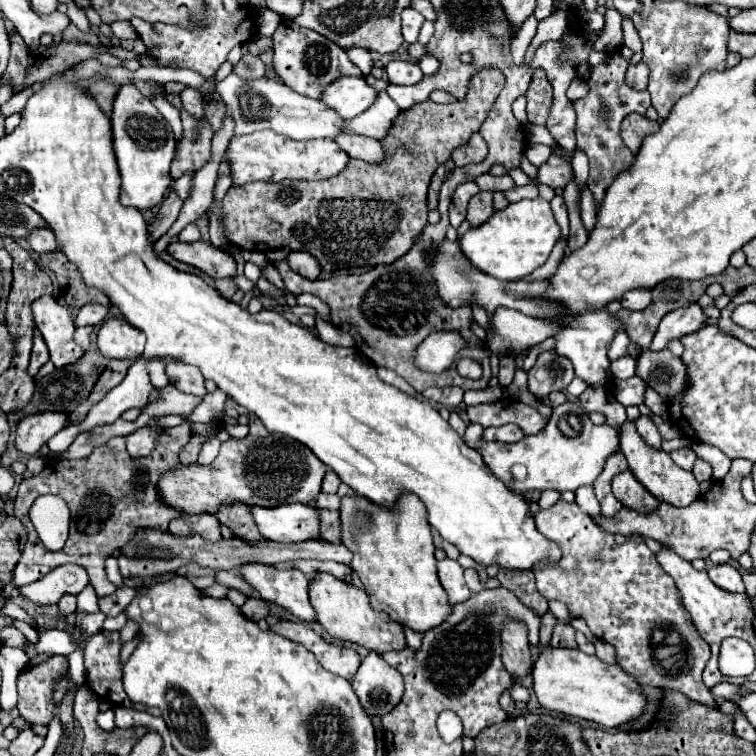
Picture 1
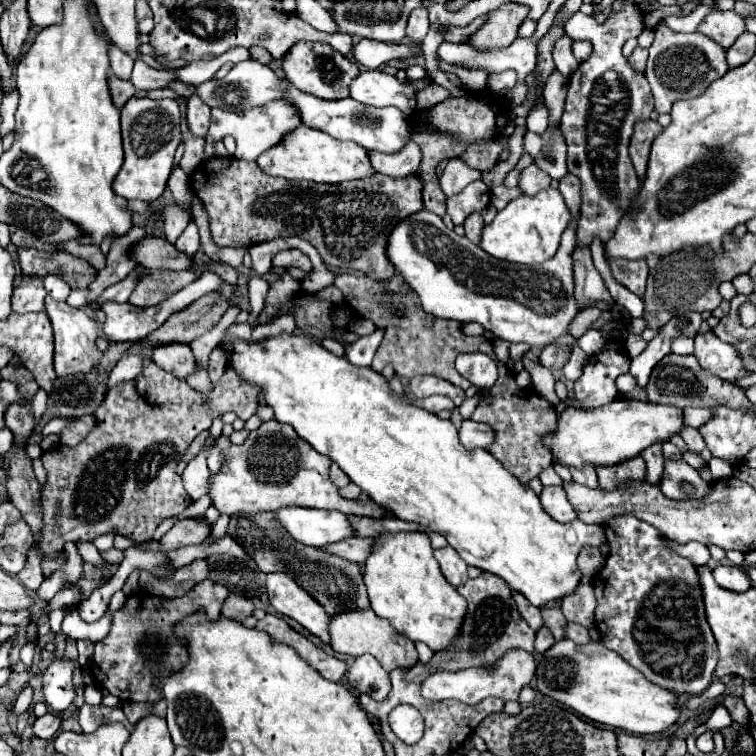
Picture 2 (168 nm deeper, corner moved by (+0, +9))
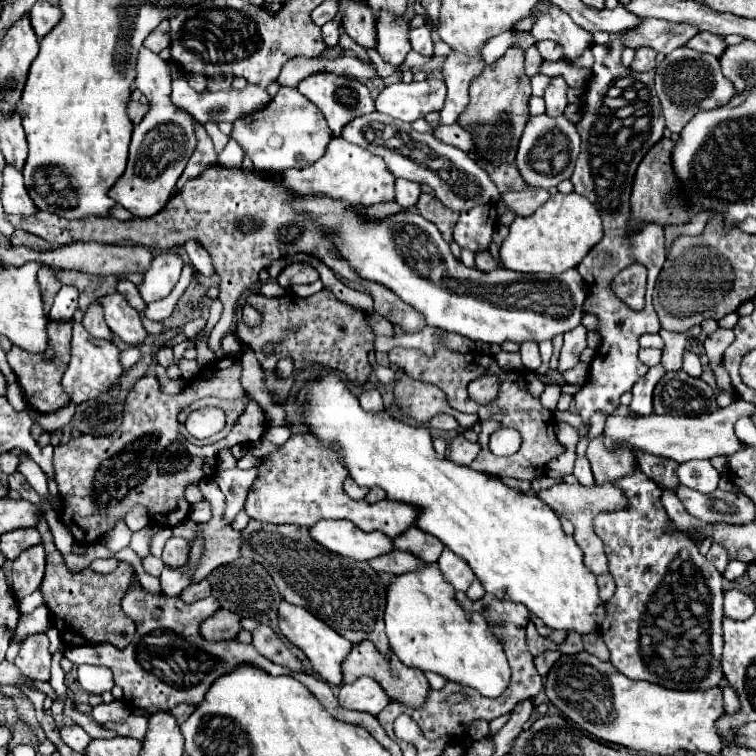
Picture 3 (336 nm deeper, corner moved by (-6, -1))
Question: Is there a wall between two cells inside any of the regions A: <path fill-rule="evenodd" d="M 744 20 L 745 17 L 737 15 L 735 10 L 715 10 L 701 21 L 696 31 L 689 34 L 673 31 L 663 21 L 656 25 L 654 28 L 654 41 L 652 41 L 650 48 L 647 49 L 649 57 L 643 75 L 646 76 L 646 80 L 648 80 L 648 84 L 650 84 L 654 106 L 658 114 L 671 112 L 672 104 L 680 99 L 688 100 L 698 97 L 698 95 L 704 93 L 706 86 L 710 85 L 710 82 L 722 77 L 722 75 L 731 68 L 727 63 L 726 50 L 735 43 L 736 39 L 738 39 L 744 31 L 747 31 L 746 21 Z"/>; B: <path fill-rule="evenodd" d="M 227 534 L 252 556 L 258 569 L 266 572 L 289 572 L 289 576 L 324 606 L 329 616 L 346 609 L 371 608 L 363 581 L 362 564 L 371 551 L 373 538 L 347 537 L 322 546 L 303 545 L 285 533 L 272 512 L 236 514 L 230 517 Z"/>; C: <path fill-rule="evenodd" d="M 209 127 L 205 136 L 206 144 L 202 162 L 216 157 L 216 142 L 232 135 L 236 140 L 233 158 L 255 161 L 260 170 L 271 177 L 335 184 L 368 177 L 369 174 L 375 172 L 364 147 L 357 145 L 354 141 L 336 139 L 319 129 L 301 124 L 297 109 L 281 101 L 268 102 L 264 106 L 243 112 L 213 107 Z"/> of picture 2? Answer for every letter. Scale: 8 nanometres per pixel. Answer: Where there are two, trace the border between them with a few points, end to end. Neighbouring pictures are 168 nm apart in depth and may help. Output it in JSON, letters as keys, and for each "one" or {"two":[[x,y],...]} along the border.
{"A":{"two":[[697,30],[704,32],[725,50]]},"B":{"two":[[320,549],[341,557],[361,565]]},"C":{"two":[[301,124],[288,131],[254,160]]}}

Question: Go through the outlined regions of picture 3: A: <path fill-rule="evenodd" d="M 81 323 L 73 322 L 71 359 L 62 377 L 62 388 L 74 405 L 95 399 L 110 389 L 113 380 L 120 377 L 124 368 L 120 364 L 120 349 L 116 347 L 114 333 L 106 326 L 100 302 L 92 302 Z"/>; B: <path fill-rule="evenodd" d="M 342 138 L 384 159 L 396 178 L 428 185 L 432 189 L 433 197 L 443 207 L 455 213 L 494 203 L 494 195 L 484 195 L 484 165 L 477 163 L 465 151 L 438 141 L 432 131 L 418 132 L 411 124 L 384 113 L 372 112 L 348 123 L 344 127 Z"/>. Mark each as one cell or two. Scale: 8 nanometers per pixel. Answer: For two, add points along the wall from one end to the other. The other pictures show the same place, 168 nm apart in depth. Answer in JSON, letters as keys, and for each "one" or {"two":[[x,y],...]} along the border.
{"A":{"two":[[81,323],[91,336],[107,339],[111,342]]},"B":"one"}

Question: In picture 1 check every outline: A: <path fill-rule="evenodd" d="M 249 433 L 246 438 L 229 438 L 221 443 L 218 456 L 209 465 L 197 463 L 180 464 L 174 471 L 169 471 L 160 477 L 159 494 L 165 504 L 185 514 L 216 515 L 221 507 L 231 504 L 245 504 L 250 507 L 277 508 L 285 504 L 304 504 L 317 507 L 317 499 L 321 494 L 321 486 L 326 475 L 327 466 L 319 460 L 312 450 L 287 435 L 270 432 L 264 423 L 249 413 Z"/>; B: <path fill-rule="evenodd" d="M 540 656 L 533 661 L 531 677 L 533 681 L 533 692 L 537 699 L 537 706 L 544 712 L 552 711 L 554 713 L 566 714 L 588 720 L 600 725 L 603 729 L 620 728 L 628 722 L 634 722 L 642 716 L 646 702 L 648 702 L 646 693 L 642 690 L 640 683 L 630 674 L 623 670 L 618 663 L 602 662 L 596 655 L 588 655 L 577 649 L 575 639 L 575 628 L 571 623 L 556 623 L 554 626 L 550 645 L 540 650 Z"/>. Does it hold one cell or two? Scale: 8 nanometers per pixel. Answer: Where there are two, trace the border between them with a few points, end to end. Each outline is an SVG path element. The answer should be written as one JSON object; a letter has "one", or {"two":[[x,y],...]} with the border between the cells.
{"A":"one","B":{"two":[[548,645],[562,647],[576,648]]}}

